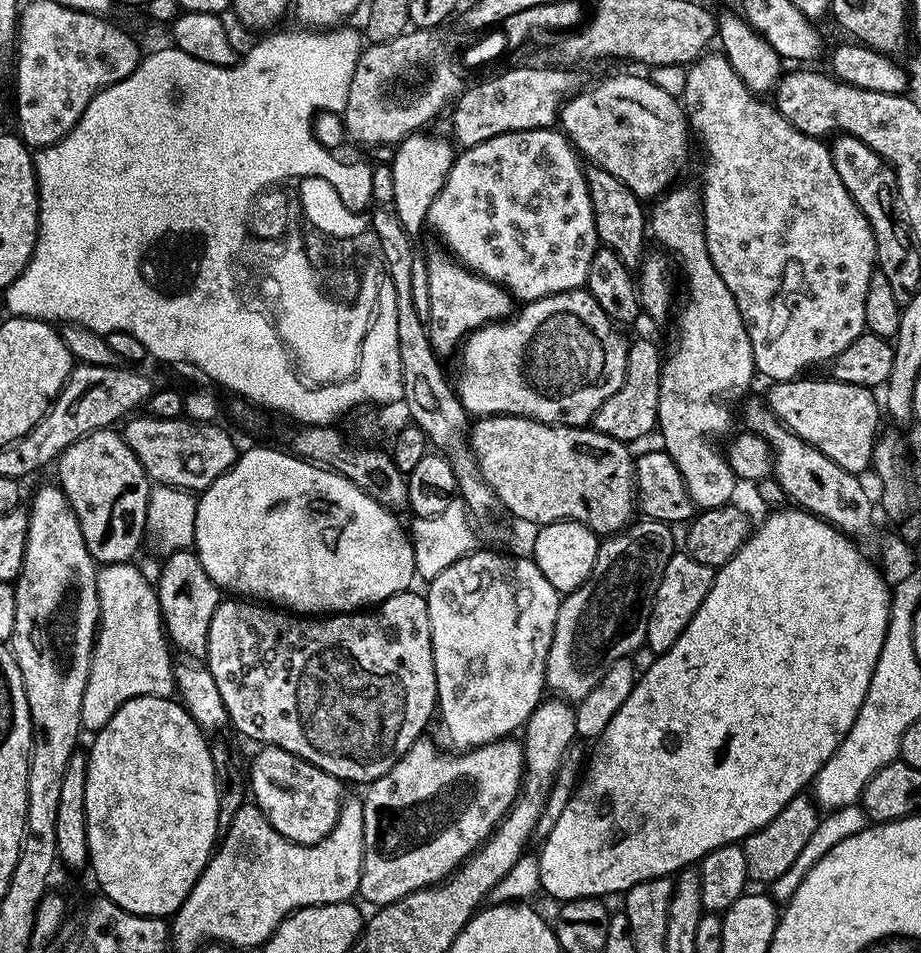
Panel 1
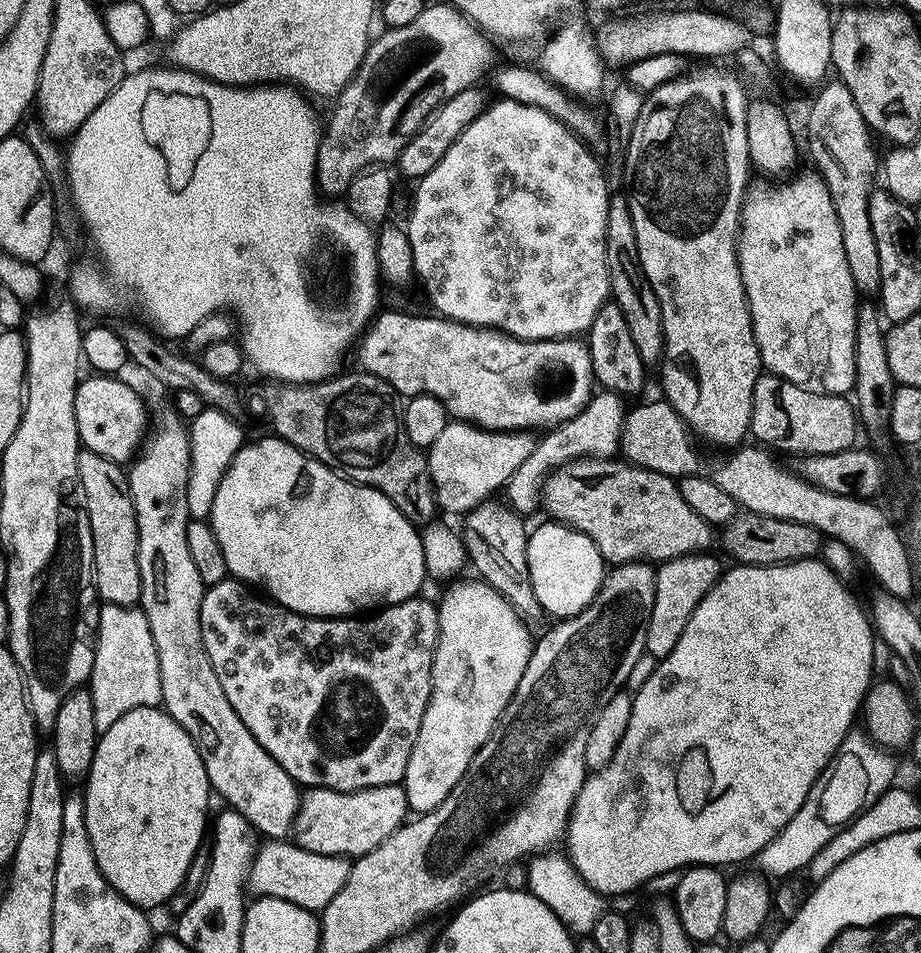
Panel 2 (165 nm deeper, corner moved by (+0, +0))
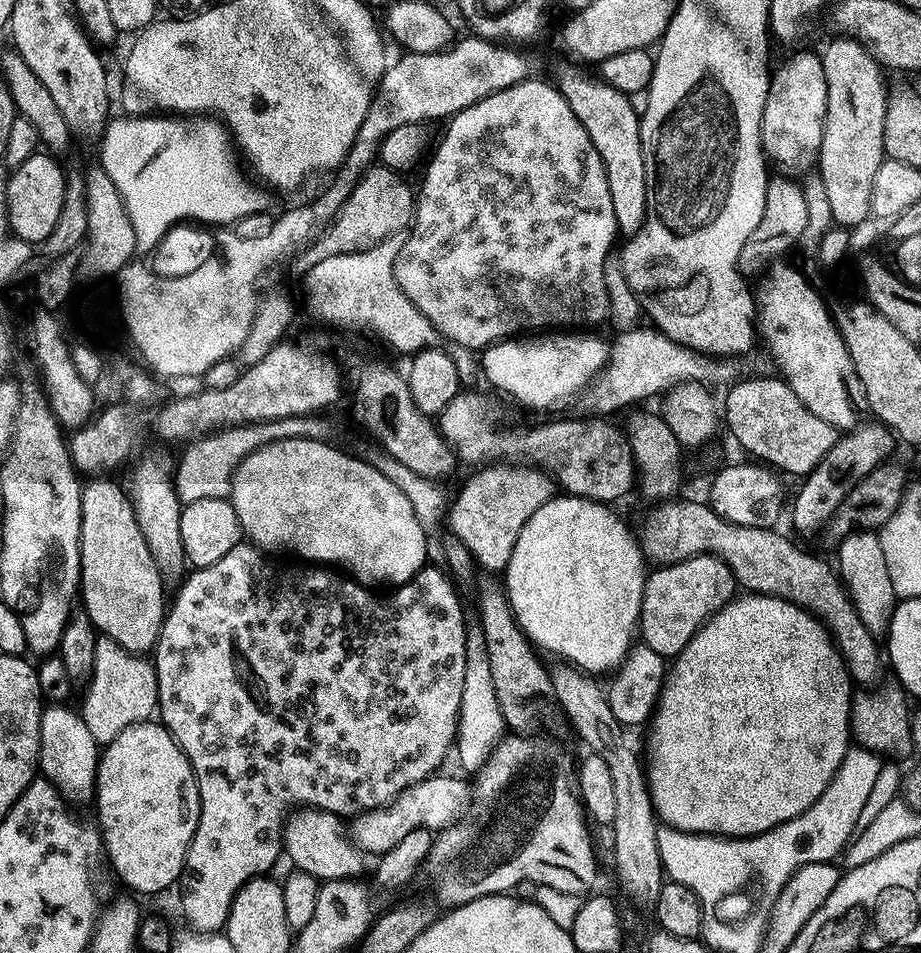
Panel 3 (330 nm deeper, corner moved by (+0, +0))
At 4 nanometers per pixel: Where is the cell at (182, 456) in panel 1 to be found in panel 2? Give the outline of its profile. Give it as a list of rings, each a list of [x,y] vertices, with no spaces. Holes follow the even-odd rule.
[[[99,374],[83,377],[75,392],[75,421],[81,445],[100,457],[119,464],[129,463],[139,451],[147,433],[150,414],[141,398],[128,384],[116,376]]]

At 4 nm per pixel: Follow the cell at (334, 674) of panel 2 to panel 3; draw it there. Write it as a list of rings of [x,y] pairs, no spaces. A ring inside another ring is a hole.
[[[241,542],[234,546],[234,550],[230,550],[230,554],[218,558],[214,566],[192,568],[179,581],[180,589],[167,605],[160,637],[154,649],[158,692],[162,697],[158,704],[158,720],[186,754],[196,775],[200,795],[198,826],[194,830],[194,838],[184,859],[184,870],[178,881],[178,888],[184,891],[180,896],[180,908],[188,919],[187,927],[205,934],[219,933],[227,925],[230,906],[242,885],[250,879],[271,873],[268,871],[275,866],[276,859],[281,859],[281,829],[289,813],[297,809],[314,808],[332,812],[339,818],[352,818],[372,808],[383,808],[410,786],[433,775],[439,769],[436,767],[447,758],[448,751],[451,753],[457,743],[468,628],[464,624],[464,614],[460,610],[462,602],[455,585],[442,568],[425,566],[414,574],[414,578],[393,587],[389,596],[375,596],[371,587],[339,571],[324,566],[279,568],[267,559],[271,560],[255,544]]]

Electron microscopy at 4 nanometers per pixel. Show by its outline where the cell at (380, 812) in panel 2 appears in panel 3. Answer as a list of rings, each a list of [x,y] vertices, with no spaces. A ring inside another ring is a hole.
[[[433,774],[427,780],[410,786],[403,794],[391,800],[383,808],[372,808],[357,815],[351,821],[350,839],[363,853],[381,854],[397,847],[402,838],[420,828],[439,830],[456,823],[465,815],[470,804],[470,784],[464,780],[455,780],[452,776]]]

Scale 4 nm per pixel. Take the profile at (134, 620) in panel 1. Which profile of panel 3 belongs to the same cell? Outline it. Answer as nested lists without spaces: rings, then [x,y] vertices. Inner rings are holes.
[[[97,639],[94,650],[92,675],[84,692],[82,715],[90,734],[94,734],[97,745],[108,744],[122,730],[135,724],[143,724],[158,708],[158,681],[151,659],[133,654],[112,640]]]

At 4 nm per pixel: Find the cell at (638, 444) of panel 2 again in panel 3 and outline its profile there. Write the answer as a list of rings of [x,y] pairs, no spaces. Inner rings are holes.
[[[468,390],[454,397],[438,417],[440,436],[455,452],[461,465],[491,466],[501,463],[539,468],[541,472],[550,473],[553,481],[559,487],[561,484],[567,495],[585,496],[587,500],[599,500],[601,504],[611,505],[612,500],[622,499],[631,488],[637,487],[637,470],[627,435],[608,423],[612,422],[604,418],[588,418],[585,424],[580,420],[554,420],[538,428],[499,428],[483,402]]]

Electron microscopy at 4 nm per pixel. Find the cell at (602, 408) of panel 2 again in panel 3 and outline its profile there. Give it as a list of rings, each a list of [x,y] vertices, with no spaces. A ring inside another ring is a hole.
[[[494,464],[481,467],[464,485],[460,493],[451,501],[446,512],[446,526],[451,535],[472,556],[477,565],[480,564],[488,572],[503,573],[510,562],[510,554],[514,554],[514,542],[518,542],[518,534],[522,534],[522,526],[530,522],[530,514],[538,510],[554,495],[554,481],[549,473],[541,472],[539,468],[531,466],[517,466],[514,464]]]

